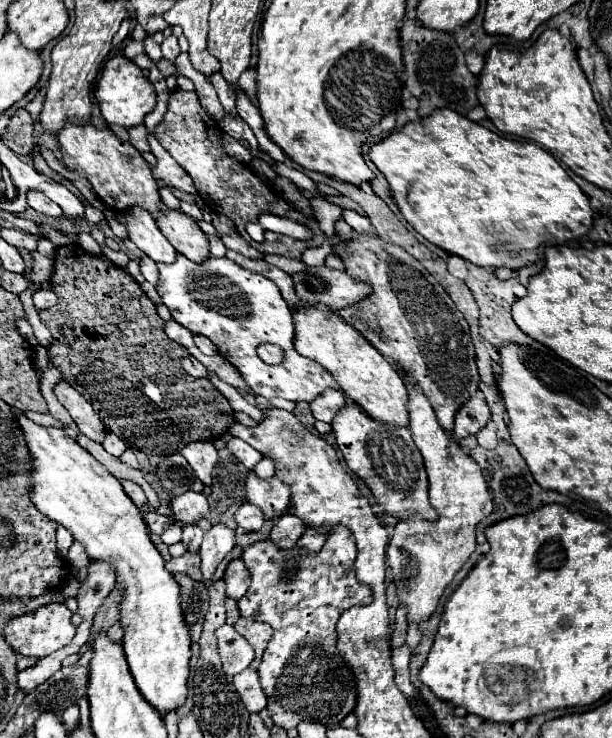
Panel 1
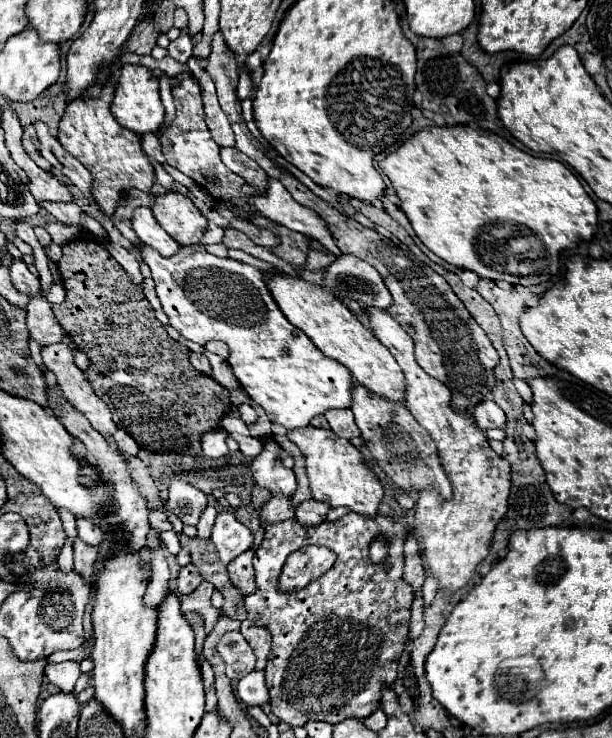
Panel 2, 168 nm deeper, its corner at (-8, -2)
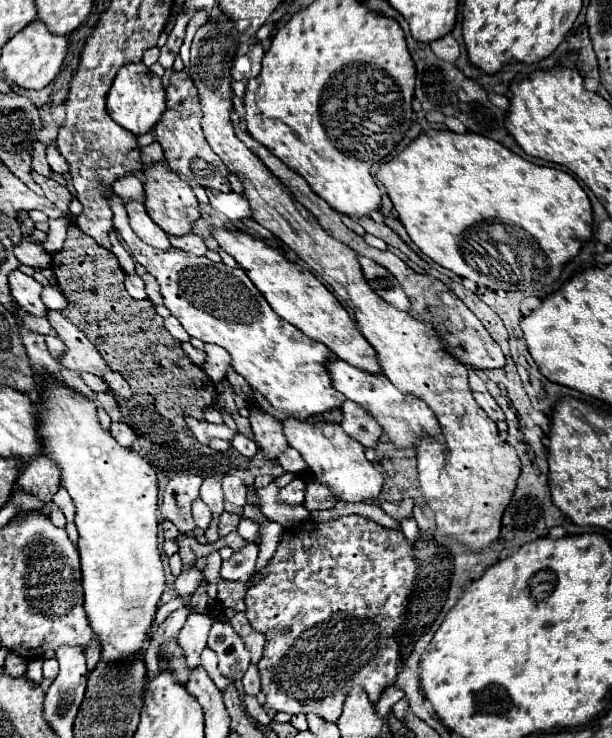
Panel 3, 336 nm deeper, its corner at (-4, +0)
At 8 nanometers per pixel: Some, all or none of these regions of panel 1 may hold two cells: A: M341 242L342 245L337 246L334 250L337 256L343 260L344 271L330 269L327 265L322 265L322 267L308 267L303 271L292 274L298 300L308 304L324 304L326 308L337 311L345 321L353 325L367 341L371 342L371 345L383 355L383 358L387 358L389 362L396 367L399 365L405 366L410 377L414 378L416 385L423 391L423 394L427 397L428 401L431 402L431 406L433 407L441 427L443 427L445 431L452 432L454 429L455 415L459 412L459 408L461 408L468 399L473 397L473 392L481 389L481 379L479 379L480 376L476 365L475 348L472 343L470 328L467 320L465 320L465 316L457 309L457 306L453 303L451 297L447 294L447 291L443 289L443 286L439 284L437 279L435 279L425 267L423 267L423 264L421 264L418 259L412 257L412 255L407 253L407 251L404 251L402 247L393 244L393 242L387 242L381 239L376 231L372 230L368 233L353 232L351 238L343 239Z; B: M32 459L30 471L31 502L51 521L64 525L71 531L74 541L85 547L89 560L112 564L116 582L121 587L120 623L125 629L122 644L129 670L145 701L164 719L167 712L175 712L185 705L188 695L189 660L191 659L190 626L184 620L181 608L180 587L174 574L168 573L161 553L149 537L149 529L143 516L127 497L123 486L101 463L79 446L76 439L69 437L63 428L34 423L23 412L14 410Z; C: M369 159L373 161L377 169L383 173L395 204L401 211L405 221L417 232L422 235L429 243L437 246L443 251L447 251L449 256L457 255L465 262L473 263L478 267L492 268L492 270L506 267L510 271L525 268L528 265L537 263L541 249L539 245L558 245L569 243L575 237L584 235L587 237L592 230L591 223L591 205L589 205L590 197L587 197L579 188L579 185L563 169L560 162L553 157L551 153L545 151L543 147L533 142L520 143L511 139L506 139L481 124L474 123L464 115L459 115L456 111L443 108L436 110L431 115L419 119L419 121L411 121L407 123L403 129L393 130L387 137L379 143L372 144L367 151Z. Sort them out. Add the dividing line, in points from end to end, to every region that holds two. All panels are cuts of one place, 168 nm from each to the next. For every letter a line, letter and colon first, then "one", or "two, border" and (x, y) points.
A: two, border (344, 269), (350, 276), (369, 283), (372, 292), (361, 300), (337, 311)
B: one
C: one

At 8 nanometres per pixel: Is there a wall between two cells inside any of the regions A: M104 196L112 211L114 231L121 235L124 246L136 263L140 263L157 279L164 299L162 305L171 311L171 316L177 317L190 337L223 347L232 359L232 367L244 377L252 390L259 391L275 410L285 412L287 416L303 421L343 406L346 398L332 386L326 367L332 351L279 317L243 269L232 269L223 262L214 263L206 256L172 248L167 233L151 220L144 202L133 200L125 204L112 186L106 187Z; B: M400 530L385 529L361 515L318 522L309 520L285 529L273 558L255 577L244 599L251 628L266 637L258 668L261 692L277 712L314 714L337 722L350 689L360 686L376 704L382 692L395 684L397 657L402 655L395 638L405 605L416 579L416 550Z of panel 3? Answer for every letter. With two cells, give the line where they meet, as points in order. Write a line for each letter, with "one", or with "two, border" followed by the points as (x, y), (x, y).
A: two, border (125, 204), (124, 207), (129, 226), (141, 240), (158, 248), (171, 248)
B: one

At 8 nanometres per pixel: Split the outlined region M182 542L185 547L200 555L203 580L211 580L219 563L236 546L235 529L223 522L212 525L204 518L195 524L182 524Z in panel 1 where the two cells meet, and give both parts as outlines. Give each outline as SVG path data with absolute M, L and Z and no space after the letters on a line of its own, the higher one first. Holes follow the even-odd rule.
M204 518L204 520L198 521L198 523L182 524L181 526L183 545L192 553L196 553L202 545L203 536L205 536L206 531L212 527L212 523L207 518Z
M223 522L212 525L203 536L203 542L199 548L200 569L203 580L211 580L219 563L236 546L235 529L229 528Z

